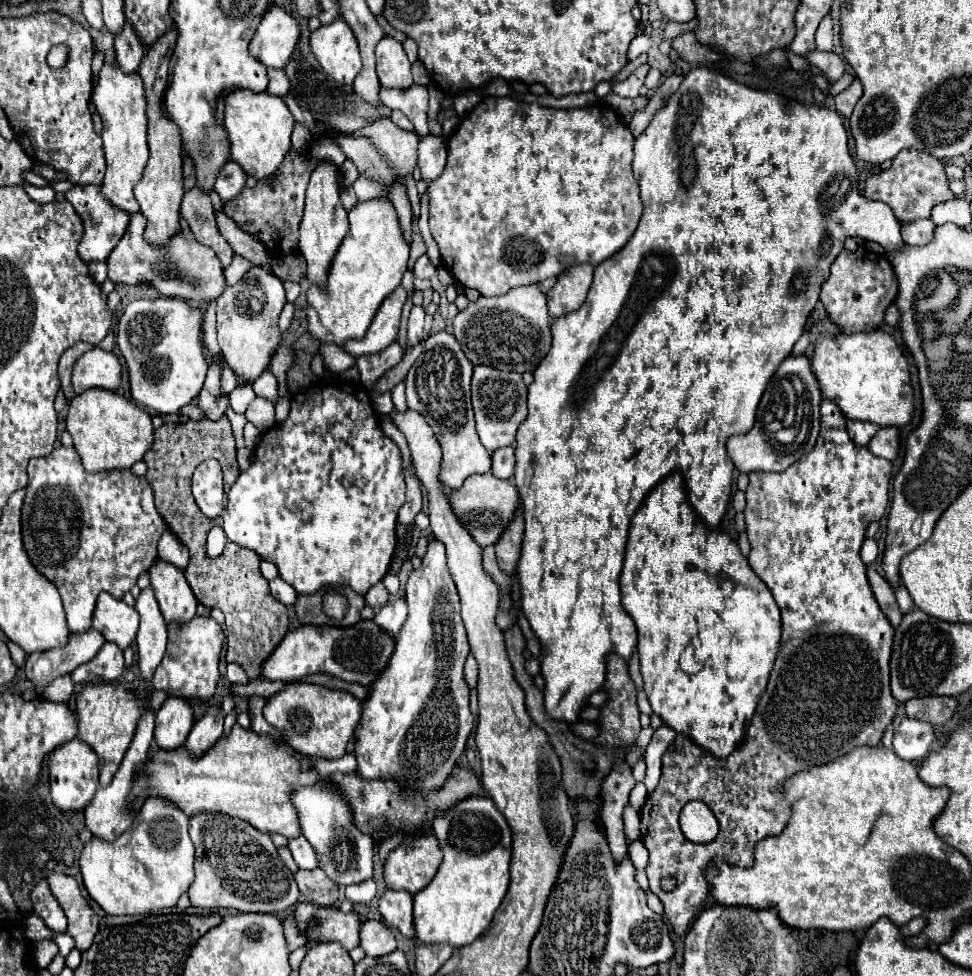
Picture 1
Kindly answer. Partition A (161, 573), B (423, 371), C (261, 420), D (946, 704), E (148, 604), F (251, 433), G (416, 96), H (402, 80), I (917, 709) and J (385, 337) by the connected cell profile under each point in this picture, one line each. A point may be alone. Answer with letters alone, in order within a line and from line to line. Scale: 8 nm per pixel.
A
B
C
D I
E
F
G
H
J

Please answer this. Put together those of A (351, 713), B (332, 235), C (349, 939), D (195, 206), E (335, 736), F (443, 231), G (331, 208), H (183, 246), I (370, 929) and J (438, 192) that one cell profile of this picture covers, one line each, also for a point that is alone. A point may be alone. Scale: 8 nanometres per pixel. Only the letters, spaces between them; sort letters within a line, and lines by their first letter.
A E
B G
C
D
F J
H
I

